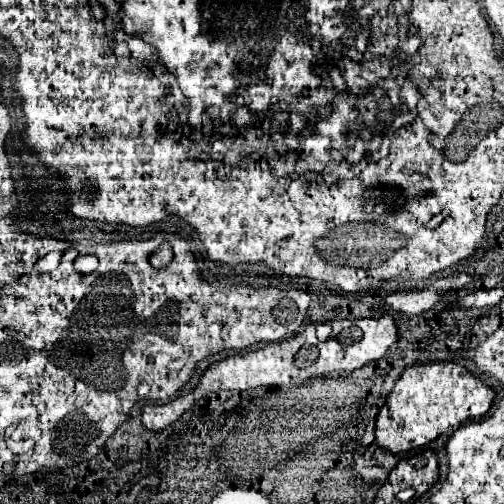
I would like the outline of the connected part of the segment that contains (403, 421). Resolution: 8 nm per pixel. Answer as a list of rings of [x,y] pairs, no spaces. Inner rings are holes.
[[[418,362],[406,368],[400,378],[396,380],[394,390],[386,398],[386,404],[380,408],[376,416],[376,444],[382,450],[388,450],[390,454],[400,454],[406,450],[414,450],[418,446],[424,446],[432,440],[436,440],[440,434],[448,430],[456,430],[458,426],[470,422],[470,420],[480,420],[488,410],[494,400],[494,390],[486,384],[482,384],[478,378],[474,378],[466,368],[454,362]]]

